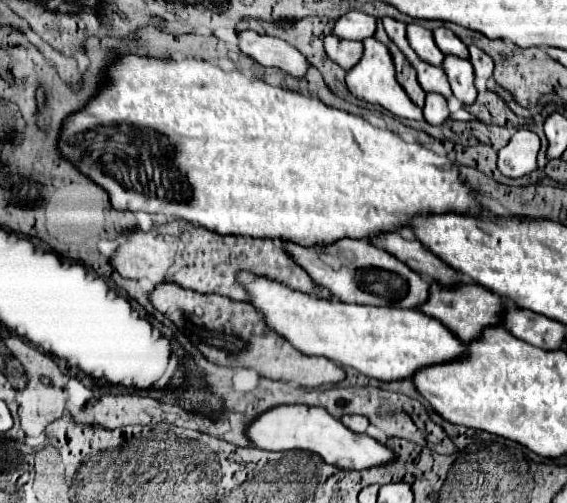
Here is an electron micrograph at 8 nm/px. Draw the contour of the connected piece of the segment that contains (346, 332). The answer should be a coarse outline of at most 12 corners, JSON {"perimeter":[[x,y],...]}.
{"perimeter":[[235,279],[305,355],[381,381],[465,353],[415,309]]}

